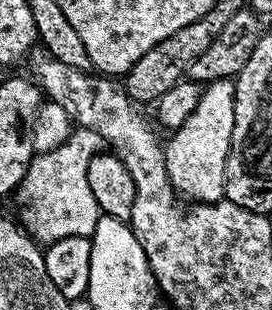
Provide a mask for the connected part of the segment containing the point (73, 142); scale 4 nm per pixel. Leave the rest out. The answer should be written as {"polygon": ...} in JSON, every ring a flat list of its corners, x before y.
{"polygon":[[77,127,70,138,58,146,58,150,33,155,18,189,18,197,22,203,28,204,28,212,22,213,18,220,37,244,47,246,62,238,92,237,102,213,98,202,94,202,90,182,86,182,86,170,90,166,90,158,101,150,102,137,99,133,93,128]]}

